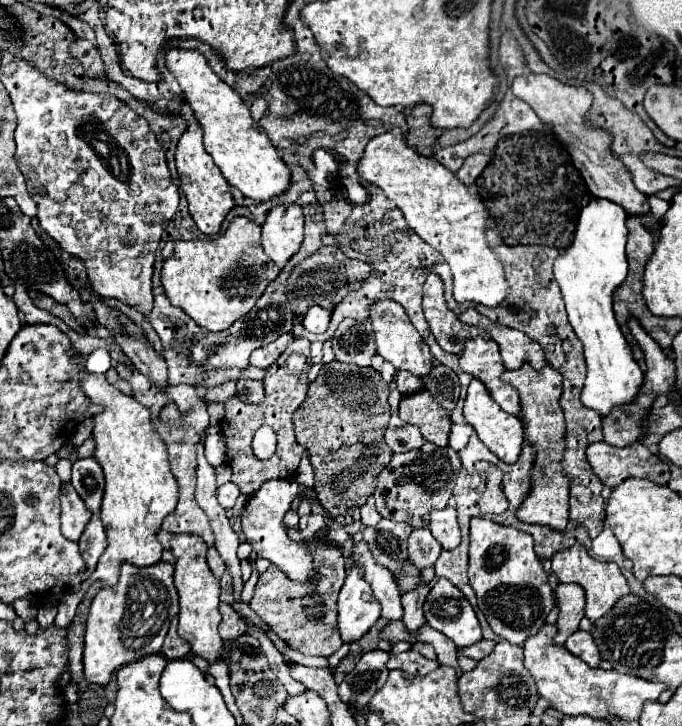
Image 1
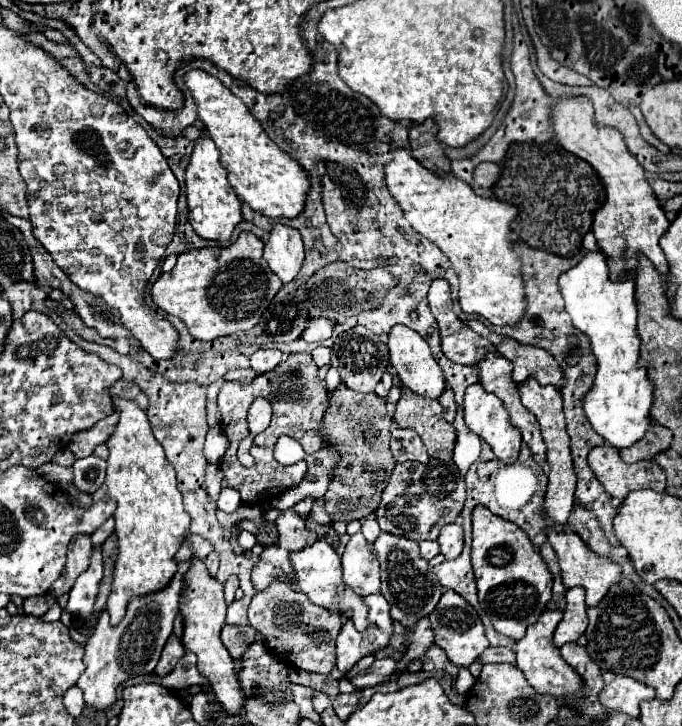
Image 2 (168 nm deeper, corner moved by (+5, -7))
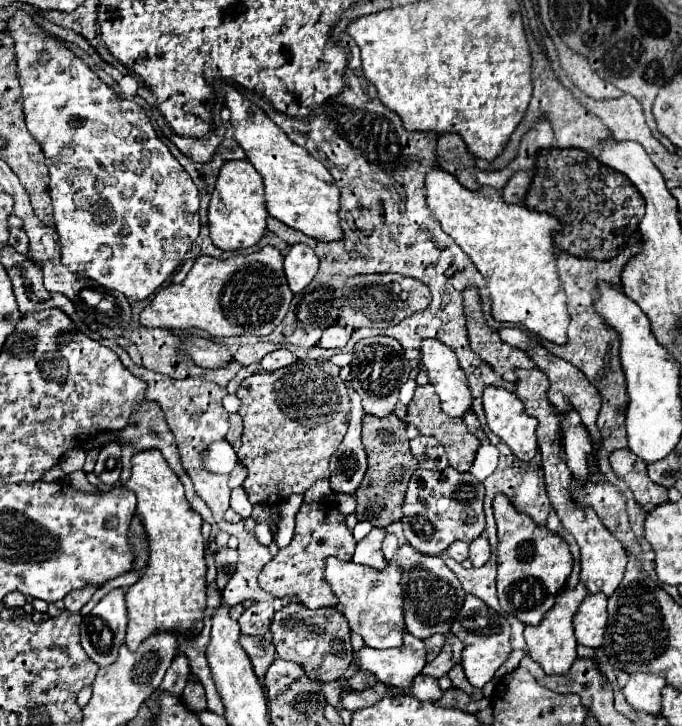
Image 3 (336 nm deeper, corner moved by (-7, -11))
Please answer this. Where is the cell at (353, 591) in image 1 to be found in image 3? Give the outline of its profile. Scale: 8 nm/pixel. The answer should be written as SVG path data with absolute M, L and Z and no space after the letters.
M404 633L404 647L400 649L370 649L364 647L358 655L358 669L374 673L384 685L410 687L414 677L426 665L426 647L422 639Z

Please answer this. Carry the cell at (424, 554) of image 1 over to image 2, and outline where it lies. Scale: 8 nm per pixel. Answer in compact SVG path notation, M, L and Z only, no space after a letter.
M420 541L418 547L420 547L420 557L426 559L426 561L430 561L432 557L436 557L440 553L436 541Z

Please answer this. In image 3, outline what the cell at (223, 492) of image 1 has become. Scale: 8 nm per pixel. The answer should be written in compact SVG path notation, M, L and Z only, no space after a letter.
M242 487L232 491L232 499L230 499L230 507L240 515L240 517L250 517L252 513L252 503L246 497L246 491Z

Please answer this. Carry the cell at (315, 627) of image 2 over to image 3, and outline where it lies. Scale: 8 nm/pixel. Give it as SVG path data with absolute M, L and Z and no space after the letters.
M288 603L274 615L270 631L274 637L276 653L286 661L294 661L302 665L304 673L318 683L340 679L354 659L348 621L336 609L314 609L312 611L312 609L300 607L300 603Z

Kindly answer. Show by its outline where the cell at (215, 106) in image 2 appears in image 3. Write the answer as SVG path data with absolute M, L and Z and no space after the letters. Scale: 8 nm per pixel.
M222 85L222 91L228 89L226 105L230 109L230 123L234 127L234 137L240 147L246 151L248 161L260 171L266 185L266 205L268 213L288 227L302 231L304 235L330 243L344 239L340 227L340 189L334 183L334 177L324 163L314 159L306 149L292 143L288 135L256 105L244 99L234 87Z

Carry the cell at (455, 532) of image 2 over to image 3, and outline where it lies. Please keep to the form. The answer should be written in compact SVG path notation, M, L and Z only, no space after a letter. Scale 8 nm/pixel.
M480 537L480 539L474 539L474 541L472 541L472 555L470 555L470 561L472 561L474 567L486 565L488 559L490 559L490 555L492 555L492 549L490 549L488 539Z

